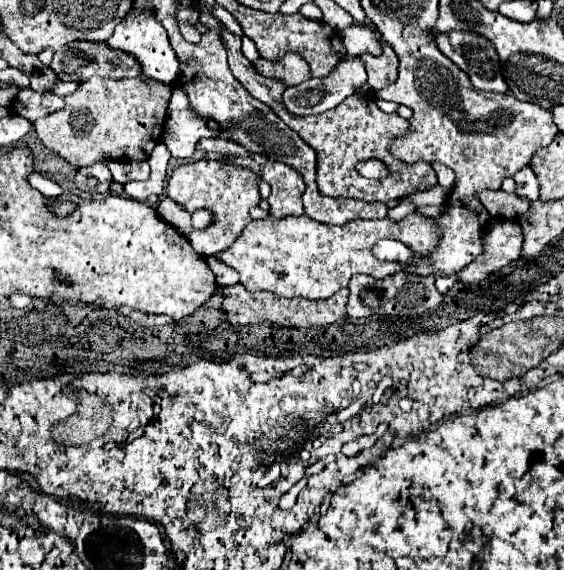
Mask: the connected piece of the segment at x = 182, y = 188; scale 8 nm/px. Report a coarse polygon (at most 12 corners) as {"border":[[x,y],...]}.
{"border":[[226,161],[174,169],[168,197],[214,213],[188,235],[208,257],[228,249],[260,203],[258,173]]}

